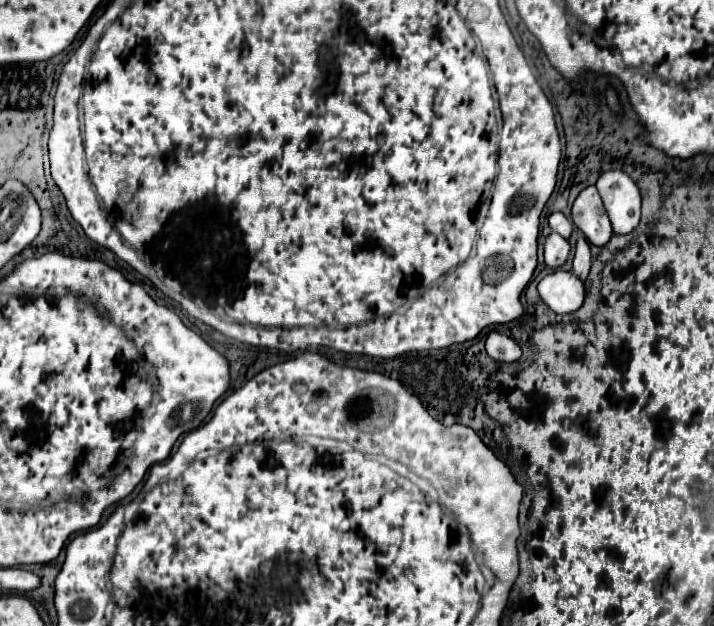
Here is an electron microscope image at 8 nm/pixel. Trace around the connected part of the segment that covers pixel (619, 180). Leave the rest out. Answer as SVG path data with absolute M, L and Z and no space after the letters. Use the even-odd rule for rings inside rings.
M607 171L595 187L611 219L613 233L631 233L641 219L641 193L633 179L623 171Z

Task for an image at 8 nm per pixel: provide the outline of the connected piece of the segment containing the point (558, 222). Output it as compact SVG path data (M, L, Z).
M551 213L549 215L549 225L555 233L559 233L561 237L569 239L571 237L571 231L573 231L573 223L563 215L563 213Z

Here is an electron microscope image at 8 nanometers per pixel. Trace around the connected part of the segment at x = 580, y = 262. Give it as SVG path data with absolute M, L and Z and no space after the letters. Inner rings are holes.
M581 237L577 241L577 247L575 247L575 257L573 257L573 273L575 277L579 277L581 281L587 279L587 273L589 273L589 267L591 267L591 251L589 251L589 243L585 237Z

